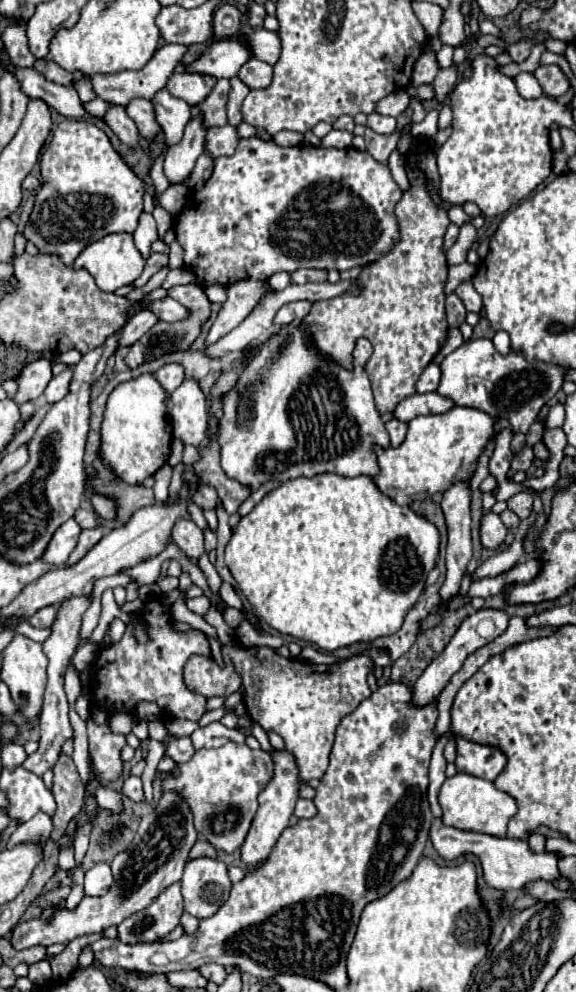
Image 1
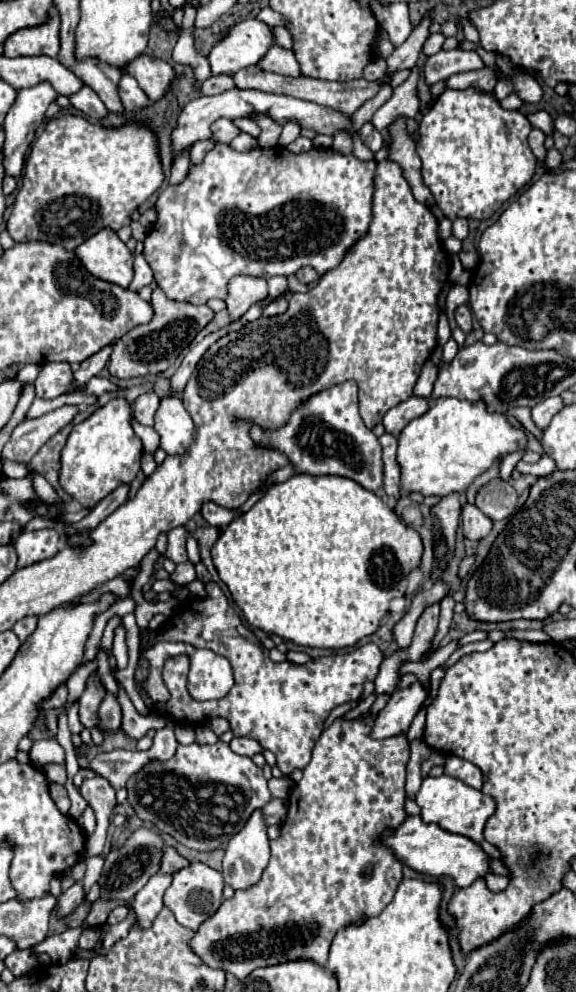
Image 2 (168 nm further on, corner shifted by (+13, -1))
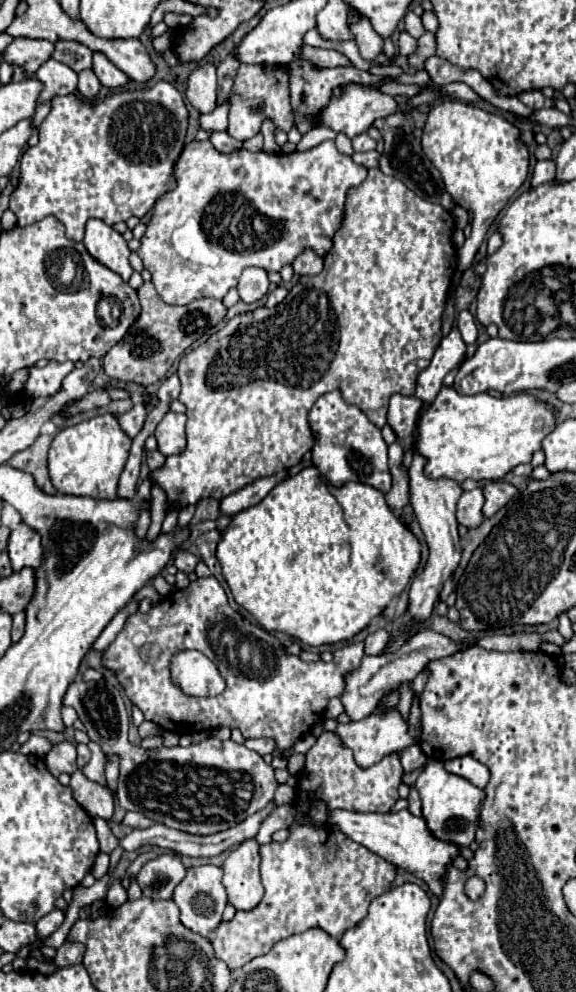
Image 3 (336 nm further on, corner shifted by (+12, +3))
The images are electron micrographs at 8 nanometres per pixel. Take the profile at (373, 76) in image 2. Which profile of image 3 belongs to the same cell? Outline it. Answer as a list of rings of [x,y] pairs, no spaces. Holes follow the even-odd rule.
[[[299,59],[299,61],[293,61],[287,65],[289,67],[289,83],[291,83],[291,105],[293,105],[293,115],[295,115],[295,127],[299,129],[301,135],[305,135],[307,131],[311,131],[313,127],[317,127],[317,123],[313,121],[321,111],[323,107],[327,105],[327,101],[331,99],[331,91],[333,87],[337,85],[347,85],[351,81],[359,81],[359,83],[365,83],[365,85],[373,85],[373,87],[379,87],[385,79],[393,79],[397,83],[429,83],[429,73],[427,71],[419,71],[415,75],[395,75],[395,77],[387,77],[387,75],[371,75],[369,71],[361,71],[355,67],[335,67],[335,69],[321,69],[321,71],[315,71],[313,65],[305,59]]]

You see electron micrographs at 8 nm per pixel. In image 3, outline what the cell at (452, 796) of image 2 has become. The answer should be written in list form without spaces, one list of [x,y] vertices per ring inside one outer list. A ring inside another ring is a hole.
[[[431,759],[423,765],[423,771],[415,783],[415,789],[419,791],[419,797],[423,803],[423,817],[433,837],[453,843],[457,847],[469,847],[479,827],[479,813],[485,801],[485,791],[471,785],[471,781],[445,771],[441,761],[431,761]]]

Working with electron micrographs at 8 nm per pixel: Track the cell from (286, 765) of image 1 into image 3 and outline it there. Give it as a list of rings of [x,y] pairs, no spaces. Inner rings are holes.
[[[255,839],[243,841],[223,865],[223,885],[229,895],[229,905],[237,911],[251,911],[263,899],[259,877],[259,845]]]

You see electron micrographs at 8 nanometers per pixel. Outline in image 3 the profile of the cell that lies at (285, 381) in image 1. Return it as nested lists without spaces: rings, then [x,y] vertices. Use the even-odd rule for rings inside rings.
[[[331,391],[315,401],[313,409],[309,411],[309,423],[311,431],[315,433],[315,445],[311,449],[313,465],[325,475],[325,479],[333,487],[345,485],[349,481],[359,481],[379,489],[381,493],[387,493],[391,489],[391,473],[387,467],[387,443],[381,437],[381,429],[375,427],[359,407],[347,405],[339,391]],[[339,431],[347,433],[347,441],[343,445],[335,445],[331,441]]]

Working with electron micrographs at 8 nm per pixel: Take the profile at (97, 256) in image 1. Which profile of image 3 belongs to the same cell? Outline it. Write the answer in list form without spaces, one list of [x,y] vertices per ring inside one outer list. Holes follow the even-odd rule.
[[[91,219],[85,225],[85,237],[83,245],[87,251],[105,267],[115,271],[123,277],[123,281],[129,281],[133,269],[129,265],[129,247],[121,233],[117,233],[111,225],[103,223],[101,219]]]

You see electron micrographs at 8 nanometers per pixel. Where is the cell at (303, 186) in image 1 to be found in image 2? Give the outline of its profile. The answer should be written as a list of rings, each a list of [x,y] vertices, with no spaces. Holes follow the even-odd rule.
[[[220,143],[210,153],[206,153],[204,161],[200,165],[190,167],[186,179],[180,185],[176,185],[176,187],[168,185],[160,193],[160,197],[156,201],[158,219],[144,241],[144,259],[154,269],[154,279],[158,281],[158,285],[170,299],[188,301],[194,305],[202,305],[208,299],[224,299],[226,285],[236,275],[252,275],[252,277],[262,277],[262,279],[270,279],[274,275],[290,277],[300,267],[306,267],[306,265],[314,267],[318,275],[324,275],[330,269],[334,269],[336,265],[340,265],[346,251],[352,249],[352,245],[368,233],[370,217],[372,217],[372,197],[374,197],[374,169],[376,169],[376,161],[360,161],[354,153],[342,155],[332,149],[314,147],[312,151],[296,155],[296,153],[290,153],[286,147],[278,145],[278,147],[270,147],[270,149],[252,149],[252,151],[240,153],[240,151],[234,151],[230,145]]]

